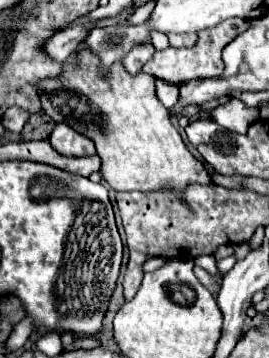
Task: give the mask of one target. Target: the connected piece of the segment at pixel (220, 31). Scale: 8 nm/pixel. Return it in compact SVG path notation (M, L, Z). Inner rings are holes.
M229 18L229 20L223 20L219 22L217 26L213 26L211 30L201 30L197 36L197 44L191 46L191 48L167 48L167 50L161 50L161 52L155 52L153 58L143 66L143 72L151 74L153 78L159 78L159 80L165 80L169 84L185 84L189 80L199 80L199 78L215 78L215 76L221 76L223 72L223 60L221 60L221 50L235 38L239 36L241 32L247 30L247 20L241 20L241 18Z

